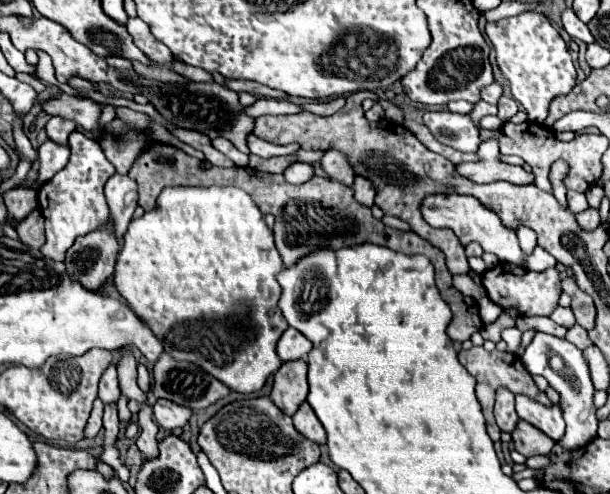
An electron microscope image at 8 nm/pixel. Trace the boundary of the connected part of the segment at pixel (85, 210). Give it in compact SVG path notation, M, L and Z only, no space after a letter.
M82 131L70 133L70 159L48 183L38 189L38 207L46 219L46 243L40 249L44 257L62 261L78 235L96 231L110 223L108 205L104 199L104 183L114 175L112 163L106 159L100 143L86 137Z

